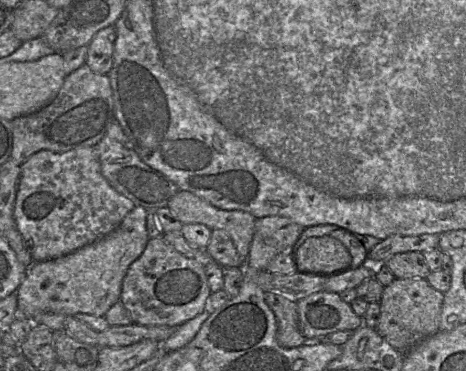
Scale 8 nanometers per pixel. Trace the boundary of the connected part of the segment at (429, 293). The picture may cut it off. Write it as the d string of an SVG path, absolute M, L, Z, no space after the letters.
M395 278L383 290L376 331L394 349L406 353L419 342L440 331L443 296L444 293L434 289L426 279Z

